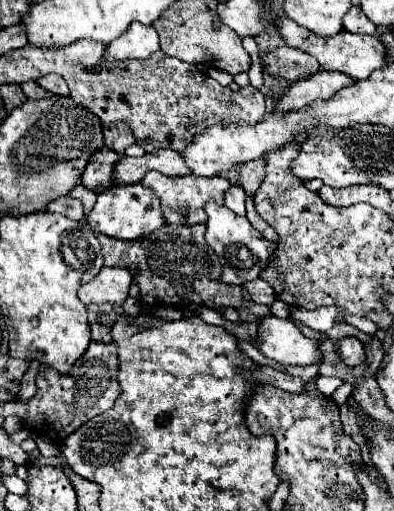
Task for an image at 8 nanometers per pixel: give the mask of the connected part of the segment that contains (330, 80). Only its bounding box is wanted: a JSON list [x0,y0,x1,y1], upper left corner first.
[274,71,356,115]

